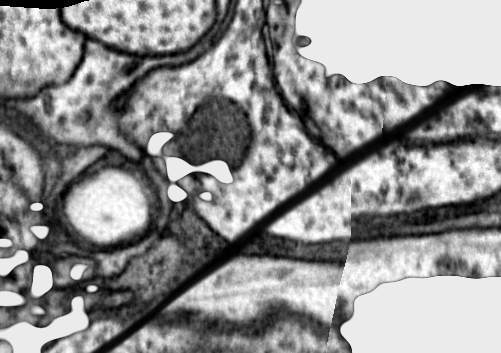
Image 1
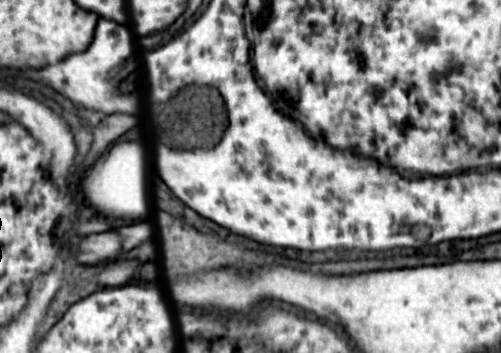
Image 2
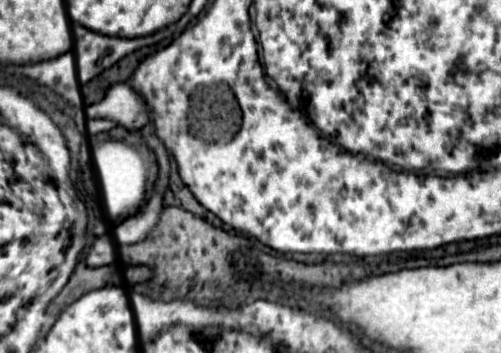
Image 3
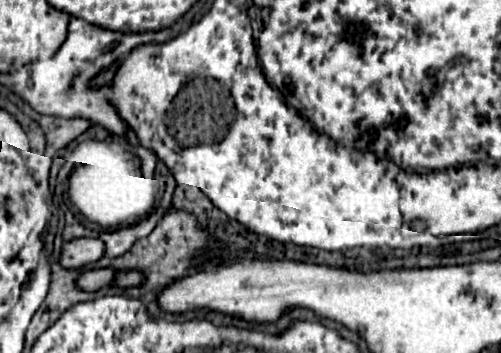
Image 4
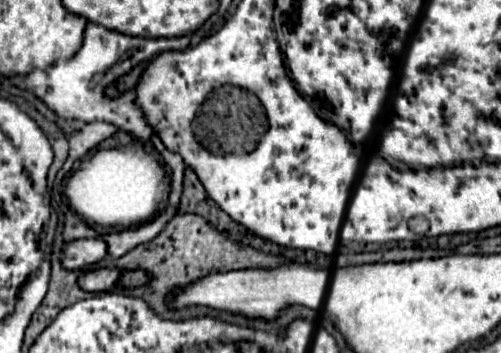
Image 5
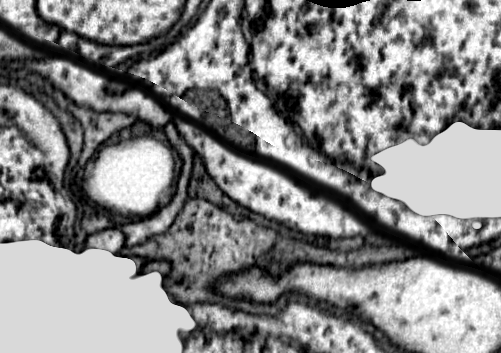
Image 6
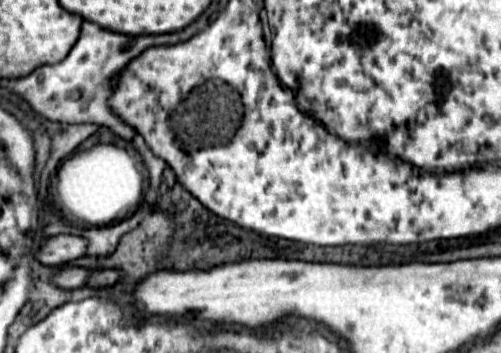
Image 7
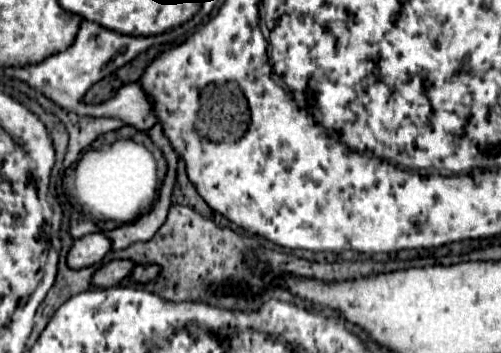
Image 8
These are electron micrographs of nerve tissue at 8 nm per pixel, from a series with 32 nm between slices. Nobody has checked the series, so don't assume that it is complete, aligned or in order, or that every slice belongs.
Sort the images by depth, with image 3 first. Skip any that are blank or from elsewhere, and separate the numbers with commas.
3, 8, 6, 2, 5, 4, 1, 7

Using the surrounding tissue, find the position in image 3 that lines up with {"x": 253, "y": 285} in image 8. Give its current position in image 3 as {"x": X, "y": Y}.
{"x": 239, "y": 287}

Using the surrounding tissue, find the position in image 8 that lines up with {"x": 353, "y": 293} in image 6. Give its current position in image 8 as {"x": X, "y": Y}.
{"x": 334, "y": 298}

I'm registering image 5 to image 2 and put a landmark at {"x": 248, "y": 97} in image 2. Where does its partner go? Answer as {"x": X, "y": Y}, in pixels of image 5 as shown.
{"x": 287, "y": 101}

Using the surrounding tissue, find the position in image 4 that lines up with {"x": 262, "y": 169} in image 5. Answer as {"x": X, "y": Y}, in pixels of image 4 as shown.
{"x": 233, "y": 159}

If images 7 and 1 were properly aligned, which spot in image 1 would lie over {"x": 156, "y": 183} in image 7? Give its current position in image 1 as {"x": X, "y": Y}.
{"x": 165, "y": 208}

